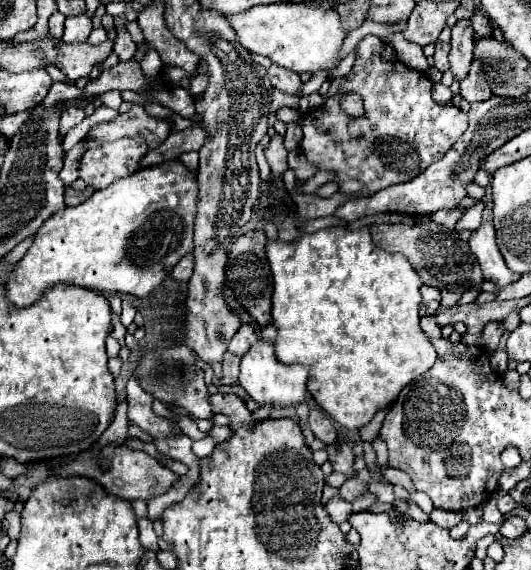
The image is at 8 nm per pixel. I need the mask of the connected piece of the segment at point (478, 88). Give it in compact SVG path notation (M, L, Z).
M473 59L467 77L459 81L459 93L461 93L461 97L463 97L465 101L469 101L469 103L487 101L487 99L493 95L489 83L487 83L487 77L485 77L483 61Z

